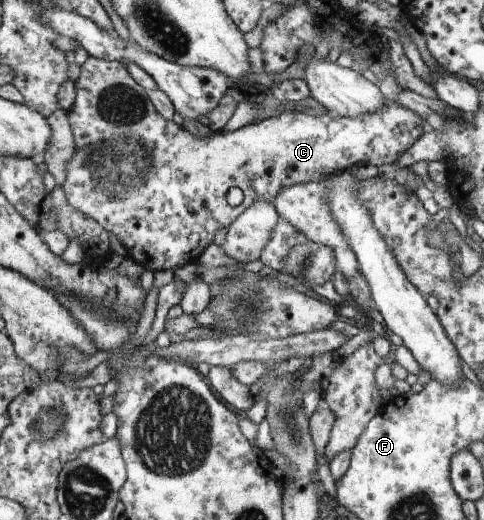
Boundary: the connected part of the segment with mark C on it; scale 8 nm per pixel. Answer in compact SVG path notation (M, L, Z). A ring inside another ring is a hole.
M90 56L80 70L80 78L75 82L75 102L68 111L76 153L62 185L67 202L96 220L108 233L114 233L132 254L132 259L154 274L197 262L204 250L216 241L217 235L227 232L259 199L274 205L286 186L318 181L318 178L355 166L394 164L424 134L420 114L398 103L387 102L376 113L360 114L356 118L330 113L312 116L287 112L248 124L234 132L218 131L212 132L212 136L198 138L183 126L158 114L148 92L130 75L124 63ZM232 186L244 193L242 204L234 208L226 201Z

